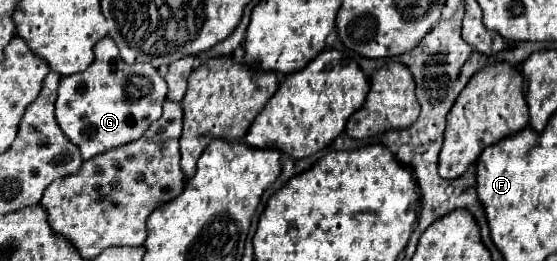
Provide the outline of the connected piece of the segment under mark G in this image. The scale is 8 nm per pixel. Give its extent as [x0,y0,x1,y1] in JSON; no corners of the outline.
[55,37,167,161]

